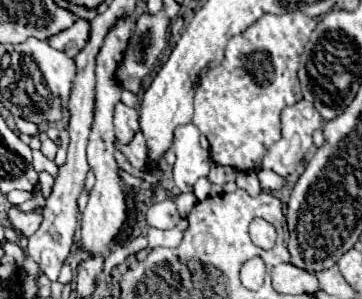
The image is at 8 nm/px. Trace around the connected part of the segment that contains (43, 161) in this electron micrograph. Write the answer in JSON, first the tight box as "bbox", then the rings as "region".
{"bbox":[32,150,58,176],"region":[[[34,150],[34,152],[32,152],[32,156],[34,156],[32,166],[34,166],[38,172],[46,170],[46,172],[50,172],[52,176],[56,176],[56,174],[58,174],[58,166],[56,166],[52,160],[48,160],[40,150]]]}

